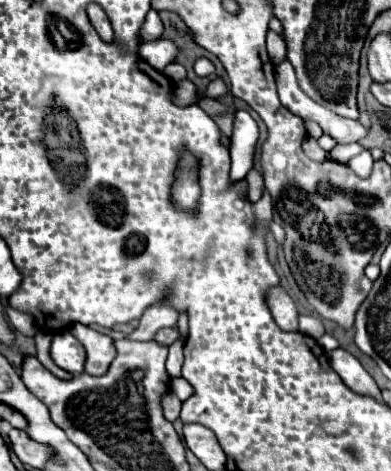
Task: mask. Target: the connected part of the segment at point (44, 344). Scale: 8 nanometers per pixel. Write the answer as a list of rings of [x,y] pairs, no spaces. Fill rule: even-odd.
[[[43,332],[35,334],[35,344],[37,344],[37,360],[39,360],[53,376],[57,376],[57,378],[61,378],[61,380],[71,380],[71,378],[73,378],[69,372],[61,370],[61,368],[55,366],[55,362],[51,360],[51,356],[49,356],[51,336],[49,336],[49,334],[43,334]]]

